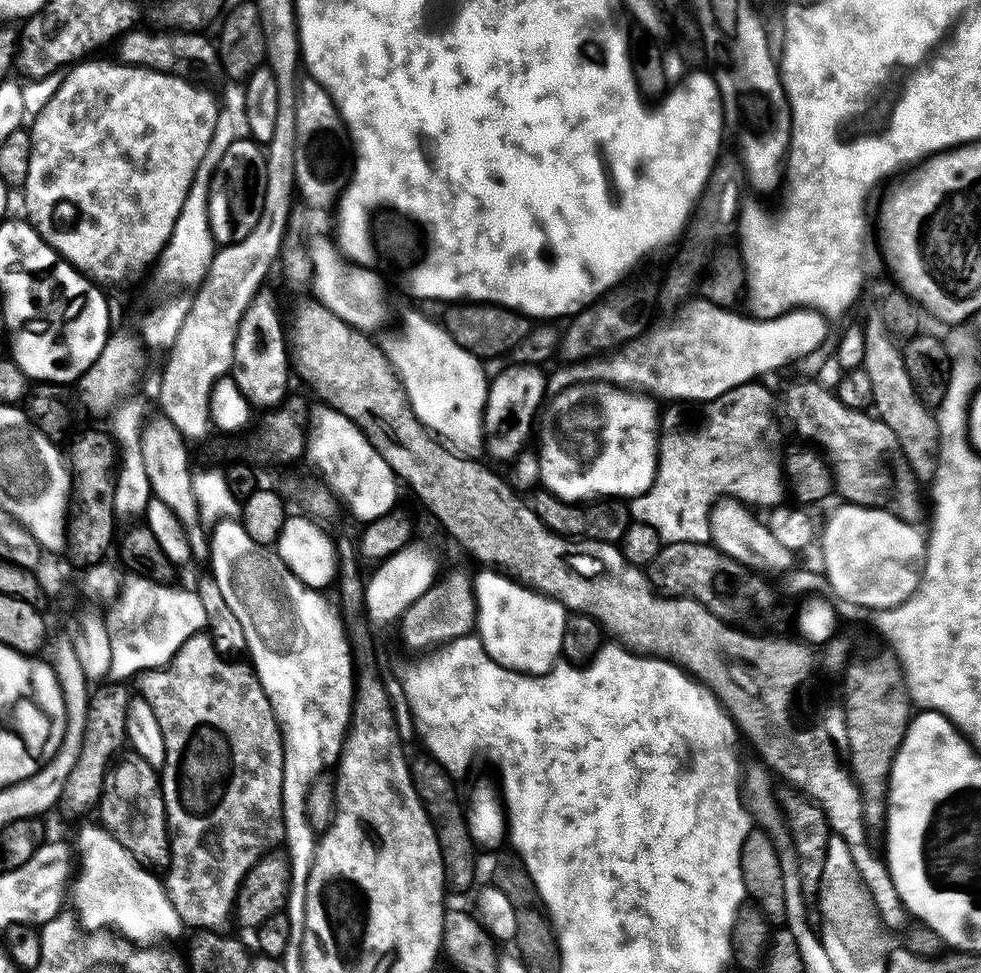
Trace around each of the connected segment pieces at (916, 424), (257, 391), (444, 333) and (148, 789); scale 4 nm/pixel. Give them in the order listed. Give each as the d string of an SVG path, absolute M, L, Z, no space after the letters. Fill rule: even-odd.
M880 318L867 322L865 340L865 360L862 369L870 376L873 386L873 400L875 415L894 434L900 443L900 449L910 462L921 481L928 482L933 479L938 470L940 461L940 431L936 425L936 416L933 409L928 408L918 398L914 382L906 370L904 353L884 328Z
M261 290L240 323L230 378L238 386L238 390L242 390L244 397L252 403L253 409L276 410L289 399L288 372L290 376L286 320L285 317L284 320L280 317L275 298L268 290Z
M414 313L396 341L383 341L384 353L400 375L414 414L425 428L461 457L483 457L486 452L484 411L490 381L484 373L481 357L458 346L447 328L437 321L436 324L422 313Z
M138 753L131 755L108 772L104 792L98 805L99 823L138 863L149 870L167 869L172 863L172 841L168 827L168 811L164 801L162 776Z

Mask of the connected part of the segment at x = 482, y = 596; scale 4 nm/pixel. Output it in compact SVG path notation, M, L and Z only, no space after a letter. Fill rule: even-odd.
M484 570L475 579L476 597L479 607L478 635L498 666L509 668L511 672L523 672L525 676L544 676L556 669L564 655L564 639L568 625L569 611L557 600L551 600L540 592L534 592L517 584L511 576L505 576L496 570Z

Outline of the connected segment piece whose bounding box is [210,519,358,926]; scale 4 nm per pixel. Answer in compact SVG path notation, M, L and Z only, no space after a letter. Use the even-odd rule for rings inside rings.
M225 519L215 525L214 531L210 536L210 576L216 580L218 587L222 590L222 595L226 600L226 605L234 610L236 619L242 624L245 636L248 639L247 651L252 654L251 667L254 669L257 678L262 682L266 694L272 703L272 709L276 715L276 721L280 723L280 733L284 735L284 835L286 837L286 855L292 861L292 890L288 898L287 914L292 920L293 925L300 926L304 923L304 899L308 896L308 879L312 873L312 867L316 865L316 845L318 843L318 832L312 829L312 824L308 821L308 795L312 792L312 787L316 784L320 772L327 768L335 769L340 763L340 755L344 752L344 740L348 737L348 728L352 724L352 707L356 701L356 677L358 675L357 665L354 663L354 649L350 643L349 633L346 631L346 624L343 619L336 620L332 613L332 608L328 605L328 600L323 591L307 586L298 579L295 574L286 566L286 562L281 558L279 551L272 548L264 548L250 534L246 534L243 523L239 519Z

